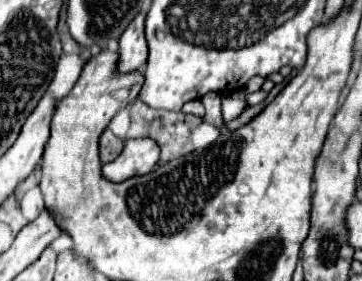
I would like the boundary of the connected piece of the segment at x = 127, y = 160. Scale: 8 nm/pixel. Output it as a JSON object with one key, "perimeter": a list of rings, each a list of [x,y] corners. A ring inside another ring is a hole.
{"perimeter":[[[149,137],[125,139],[121,155],[115,161],[103,165],[103,175],[115,183],[135,175],[145,175],[155,169],[155,163],[159,161],[159,151],[161,149],[157,141]]]}

